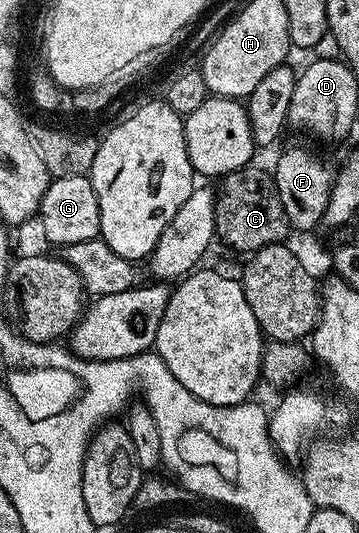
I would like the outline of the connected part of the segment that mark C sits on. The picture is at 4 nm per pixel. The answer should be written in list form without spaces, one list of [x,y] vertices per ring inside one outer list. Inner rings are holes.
[[[247,166],[221,177],[219,184],[222,185],[217,185],[214,201],[217,239],[245,254],[256,253],[264,246],[283,243],[287,239],[285,236],[292,232],[273,175],[254,167]]]

